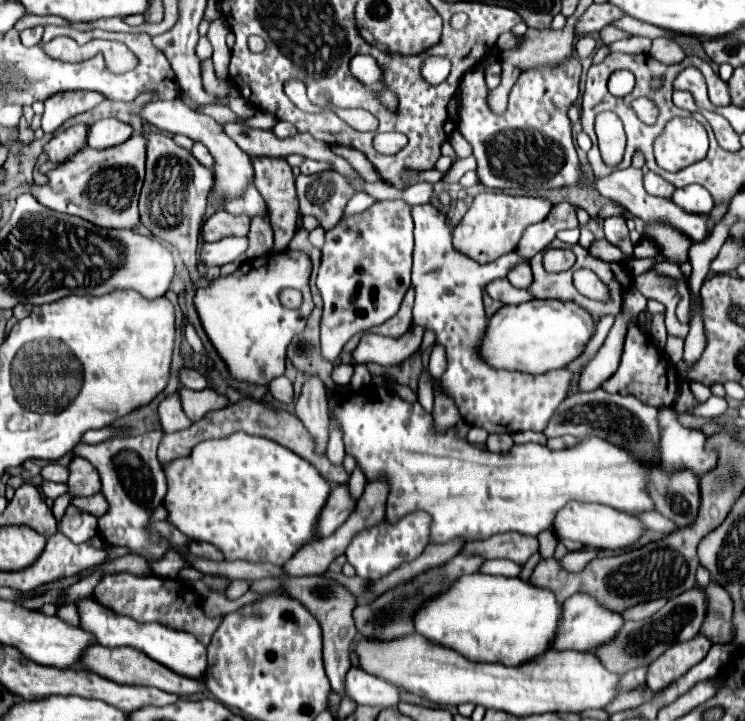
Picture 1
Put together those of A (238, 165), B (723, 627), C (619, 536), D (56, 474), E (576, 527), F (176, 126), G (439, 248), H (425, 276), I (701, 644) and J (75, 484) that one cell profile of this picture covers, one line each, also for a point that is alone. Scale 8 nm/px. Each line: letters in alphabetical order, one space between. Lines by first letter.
A F
B
C E
D
G H
I
J

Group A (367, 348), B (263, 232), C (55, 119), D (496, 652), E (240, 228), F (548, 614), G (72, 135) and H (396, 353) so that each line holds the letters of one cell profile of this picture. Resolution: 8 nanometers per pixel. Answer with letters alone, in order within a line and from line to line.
A H
B
C
D F
E
G

